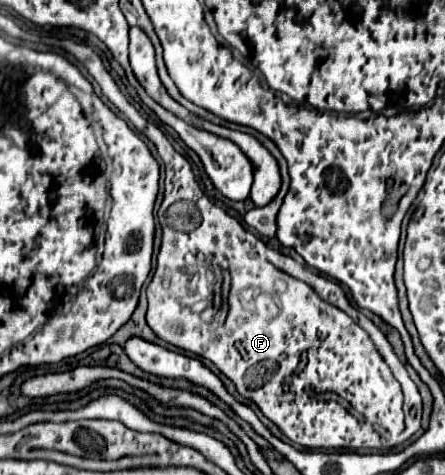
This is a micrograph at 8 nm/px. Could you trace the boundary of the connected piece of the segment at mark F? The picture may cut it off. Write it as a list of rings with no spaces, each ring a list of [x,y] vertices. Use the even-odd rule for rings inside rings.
[[[79,46],[75,58],[87,68],[93,80],[101,86],[103,96],[119,108],[125,120],[155,144],[159,158],[165,162],[165,196],[157,212],[163,236],[161,236],[161,248],[157,254],[155,278],[151,278],[149,288],[147,288],[147,302],[149,302],[147,324],[151,326],[151,330],[165,342],[211,360],[225,376],[229,376],[235,382],[243,398],[253,400],[263,410],[263,414],[283,430],[283,434],[287,434],[293,442],[305,448],[383,450],[383,448],[393,448],[410,439],[421,428],[421,396],[419,396],[415,382],[409,378],[405,366],[395,356],[385,334],[365,314],[361,314],[357,308],[351,306],[343,288],[337,282],[325,276],[319,276],[311,268],[301,266],[293,258],[277,254],[277,252],[271,252],[271,262],[277,268],[265,258],[256,256],[256,245],[267,245],[266,242],[251,232],[247,232],[235,218],[231,218],[227,212],[211,204],[211,200],[197,186],[189,162],[173,150],[173,146],[167,142],[165,134],[156,123],[139,114],[127,102],[127,98],[119,92],[115,80],[105,70],[101,58],[93,50],[89,50],[89,46]],[[205,254],[225,256],[227,260],[227,270],[231,274],[231,292],[229,292],[229,316],[225,318],[225,322],[229,322],[229,326],[213,328],[211,322],[201,320],[201,316],[191,310],[196,281],[186,274],[185,255],[205,256]],[[323,392],[337,394],[347,406],[337,400],[325,400]]]

